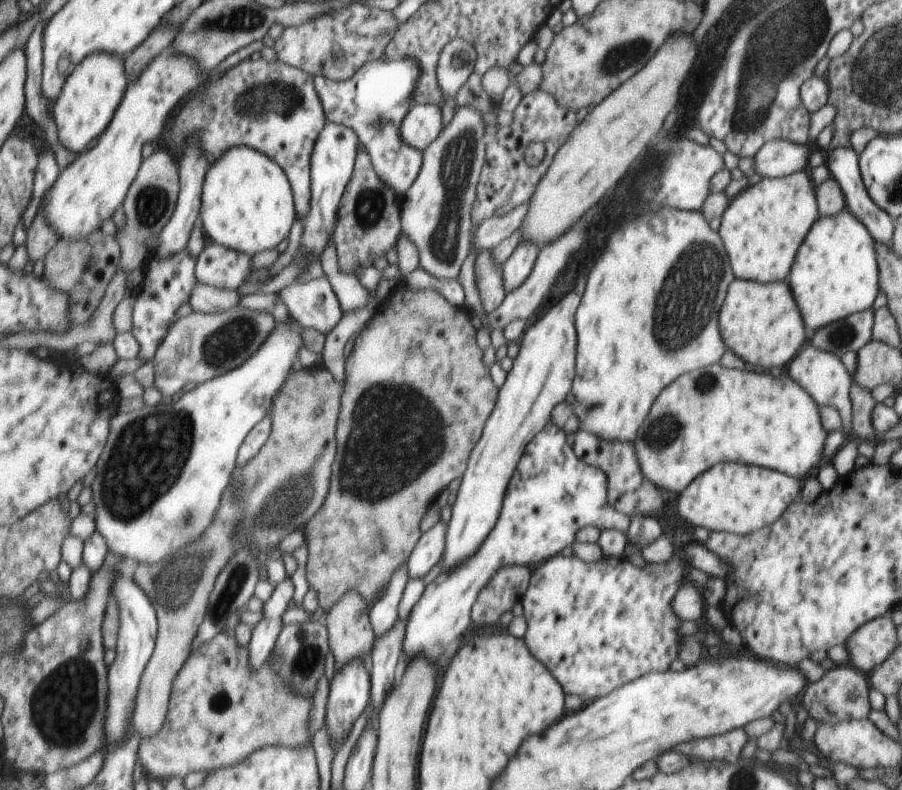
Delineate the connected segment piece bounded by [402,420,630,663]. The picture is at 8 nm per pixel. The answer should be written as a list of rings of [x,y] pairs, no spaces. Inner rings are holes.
[[[550,420],[533,438],[533,444],[525,448],[525,456],[521,456],[521,464],[516,464],[517,472],[513,471],[508,480],[508,486],[504,492],[503,506],[500,508],[499,518],[495,526],[488,532],[483,544],[475,555],[462,560],[452,570],[441,571],[431,583],[424,586],[417,602],[412,606],[406,627],[402,649],[406,654],[408,663],[415,655],[423,655],[434,663],[439,662],[439,656],[445,654],[447,646],[451,646],[453,640],[457,640],[469,626],[469,608],[476,602],[481,590],[493,579],[495,574],[509,565],[521,565],[528,568],[539,566],[552,556],[559,555],[565,546],[569,546],[577,536],[579,530],[585,527],[596,528],[599,532],[605,528],[615,528],[625,534],[629,526],[627,515],[618,513],[608,503],[607,482],[608,479],[601,469],[593,465],[585,464],[567,445],[566,433],[558,429]]]

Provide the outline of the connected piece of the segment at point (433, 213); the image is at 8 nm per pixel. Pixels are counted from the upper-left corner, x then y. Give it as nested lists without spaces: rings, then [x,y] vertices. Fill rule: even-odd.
[[[469,105],[455,107],[447,126],[443,127],[436,139],[422,150],[423,162],[420,174],[416,176],[412,186],[401,194],[400,232],[406,234],[416,246],[418,266],[430,275],[437,275],[445,280],[457,278],[459,266],[469,250],[469,230],[471,230],[469,210],[472,210],[471,202],[476,200],[475,184],[478,184],[477,176],[480,176],[479,170],[483,170],[481,166],[484,166],[483,160],[486,159],[483,158],[483,148],[487,148],[483,144],[483,132],[485,126],[481,122],[481,111]]]

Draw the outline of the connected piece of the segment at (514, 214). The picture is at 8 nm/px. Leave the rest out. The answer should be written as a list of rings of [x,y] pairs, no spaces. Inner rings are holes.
[[[528,202],[518,204],[503,216],[482,220],[473,238],[474,254],[479,249],[492,249],[515,229],[519,229],[528,211]]]

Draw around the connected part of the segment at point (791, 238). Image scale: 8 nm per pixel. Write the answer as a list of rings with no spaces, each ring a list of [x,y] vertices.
[[[799,171],[784,177],[763,177],[741,190],[720,216],[718,231],[737,279],[772,283],[787,278],[796,248],[817,219],[813,186]]]

